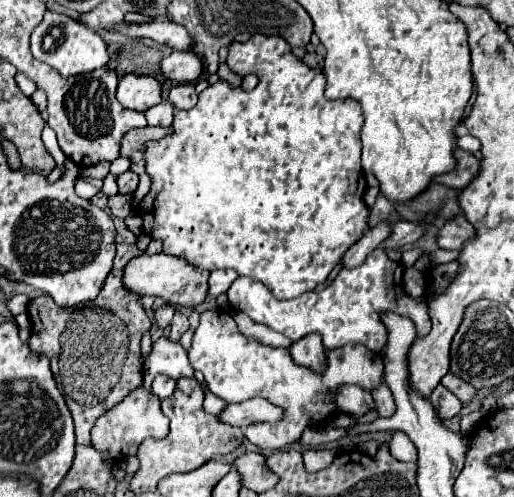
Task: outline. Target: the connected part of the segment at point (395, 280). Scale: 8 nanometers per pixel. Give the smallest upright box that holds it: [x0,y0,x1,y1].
[227,248,431,352]

